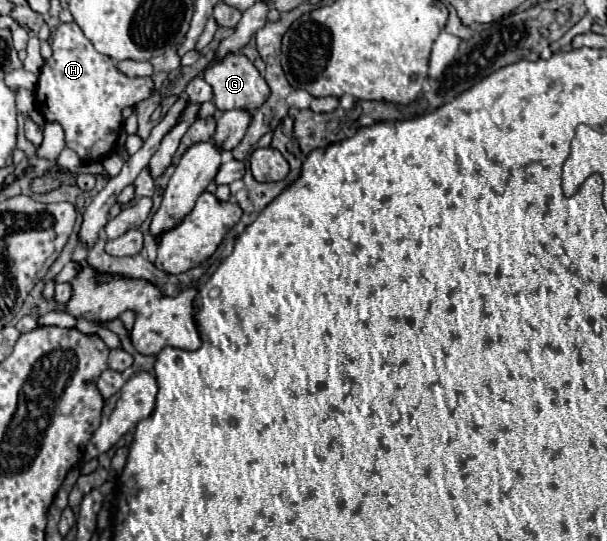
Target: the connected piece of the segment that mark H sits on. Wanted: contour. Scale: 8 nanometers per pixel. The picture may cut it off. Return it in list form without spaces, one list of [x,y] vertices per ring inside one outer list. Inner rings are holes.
[[[61,23],[53,37],[53,55],[45,61],[39,75],[39,85],[35,93],[35,107],[41,111],[45,121],[57,121],[65,131],[67,147],[71,147],[83,161],[103,161],[117,147],[117,137],[123,127],[121,111],[133,107],[153,93],[151,77],[127,77],[107,55],[95,51],[93,43],[83,35],[77,23]]]

